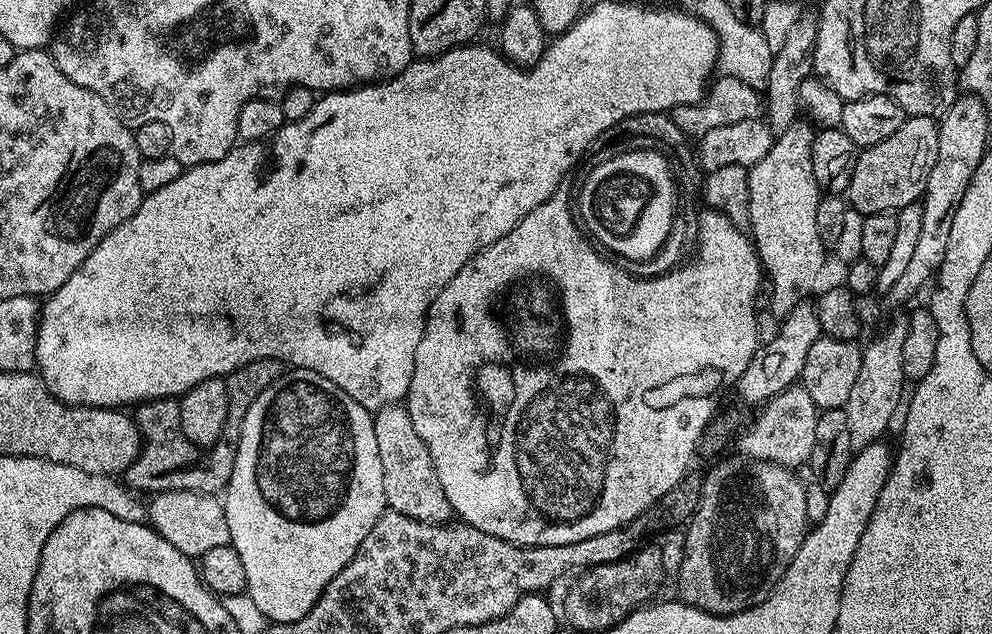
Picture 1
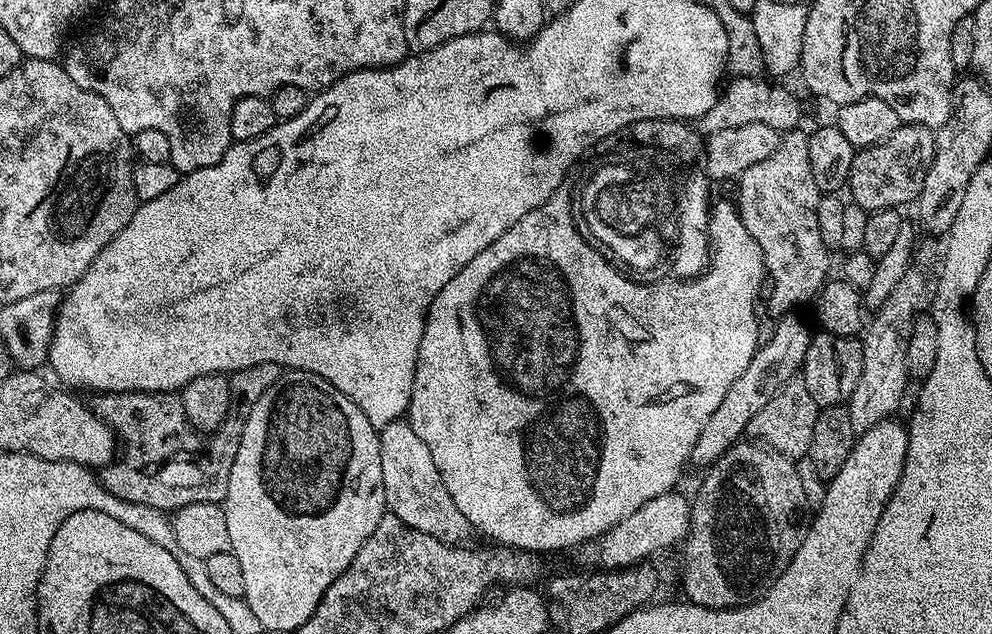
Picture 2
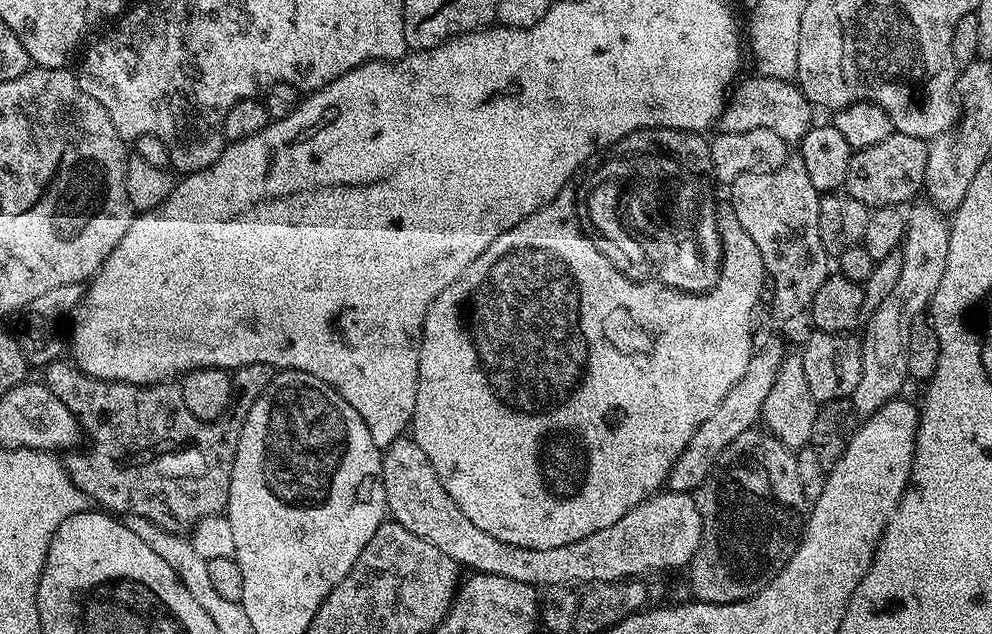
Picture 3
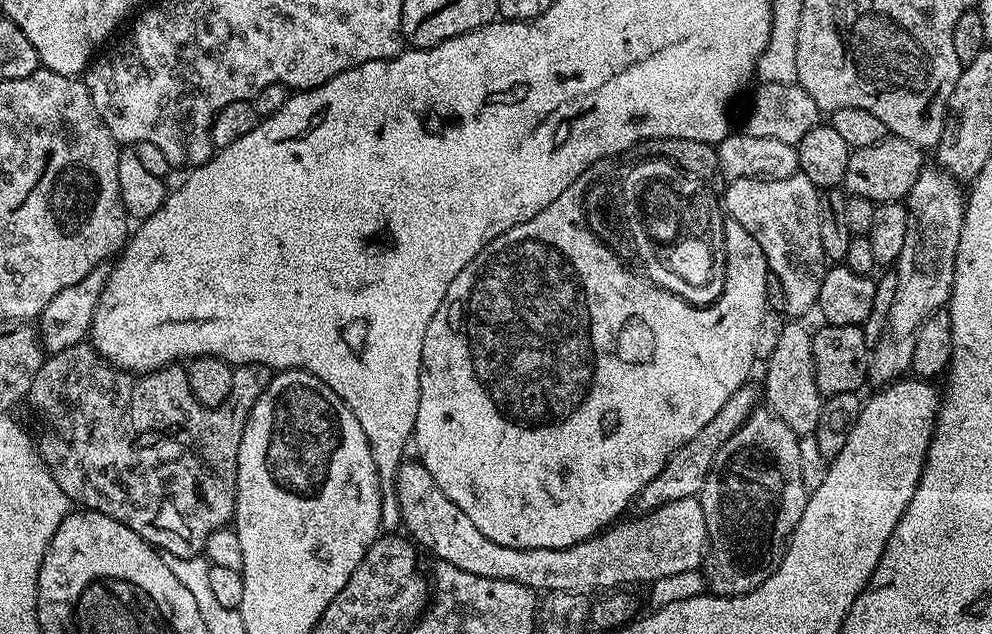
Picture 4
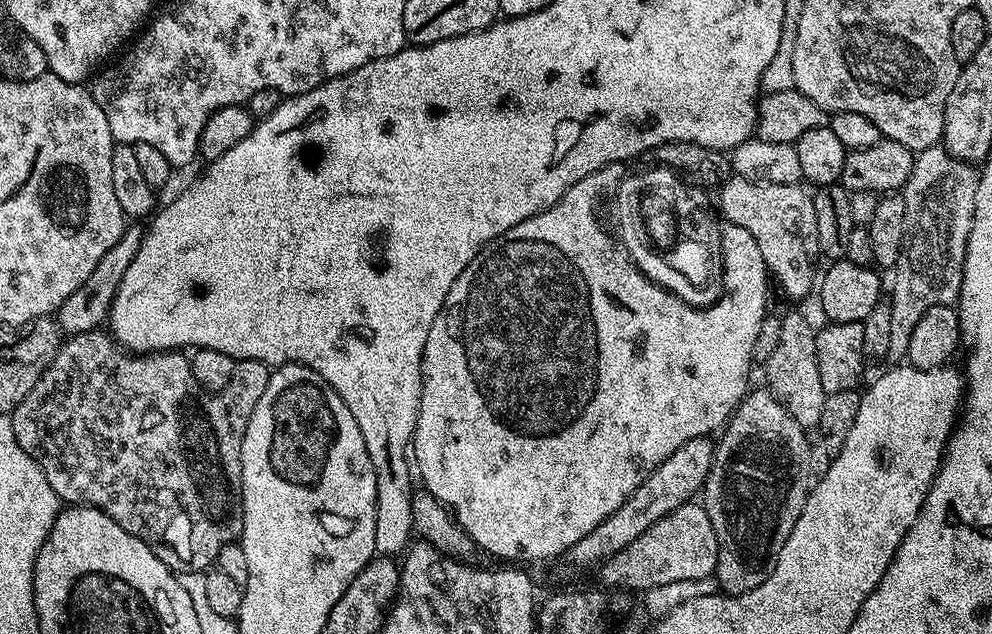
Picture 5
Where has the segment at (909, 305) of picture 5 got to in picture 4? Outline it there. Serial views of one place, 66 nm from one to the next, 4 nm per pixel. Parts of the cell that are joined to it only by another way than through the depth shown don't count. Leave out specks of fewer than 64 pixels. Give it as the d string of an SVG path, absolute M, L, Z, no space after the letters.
M925 166L918 174L918 182L914 182L906 197L906 239L902 245L902 254L894 265L894 306L890 306L884 333L871 349L868 362L868 380L876 383L876 386L891 384L911 369L914 338L920 323L930 313L941 311L948 303L965 203L966 192L961 181L955 180L939 166Z

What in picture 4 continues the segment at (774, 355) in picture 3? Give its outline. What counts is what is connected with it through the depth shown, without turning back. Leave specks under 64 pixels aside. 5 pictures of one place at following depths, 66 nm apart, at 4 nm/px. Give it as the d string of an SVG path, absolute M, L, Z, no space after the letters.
M746 383L734 390L734 394L730 394L730 399L722 406L722 410L718 410L718 414L714 414L714 418L710 418L710 422L706 422L706 426L702 426L702 430L698 430L694 438L690 438L690 442L686 442L668 459L664 469L636 497L634 508L637 508L637 513L653 512L654 509L666 506L670 502L678 502L678 498L699 497L718 450L758 407L758 392L752 387L751 383Z

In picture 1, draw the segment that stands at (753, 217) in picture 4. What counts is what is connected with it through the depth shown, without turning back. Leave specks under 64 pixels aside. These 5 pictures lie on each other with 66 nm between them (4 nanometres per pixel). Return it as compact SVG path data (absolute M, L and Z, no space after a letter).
M798 118L773 139L762 162L748 169L750 239L760 256L760 267L772 283L770 311L783 318L798 302L809 299L812 287L824 268L826 249L818 238L817 211L821 190L814 178L812 147L817 129L807 119Z

